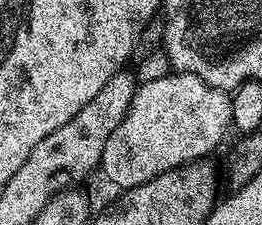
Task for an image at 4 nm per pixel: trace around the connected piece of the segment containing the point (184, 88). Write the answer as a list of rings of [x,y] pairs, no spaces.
[[[169,73],[139,85],[120,128],[104,144],[100,170],[119,191],[131,190],[177,166],[205,159],[221,144],[226,129],[231,129],[232,104],[227,91],[212,88],[191,74]]]

